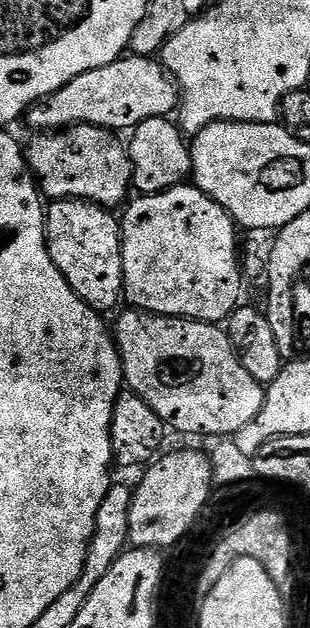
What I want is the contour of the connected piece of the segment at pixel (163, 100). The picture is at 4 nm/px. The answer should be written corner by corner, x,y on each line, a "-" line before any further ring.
125,55
119,61
78,79
70,79
58,92
51,93
43,101
32,106
26,114
26,122
41,134
67,129
73,125
97,125
113,131
132,131
155,117
171,118
177,112
182,94
171,73
159,60
151,57

